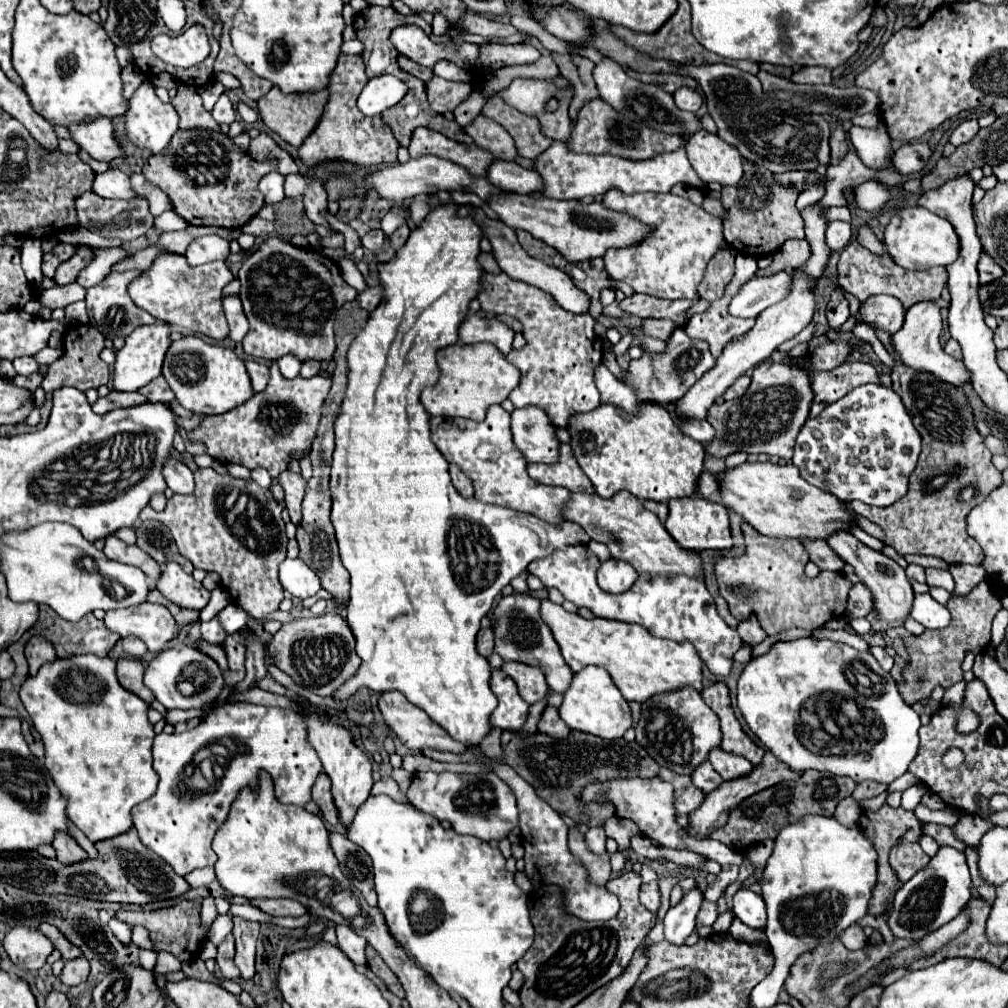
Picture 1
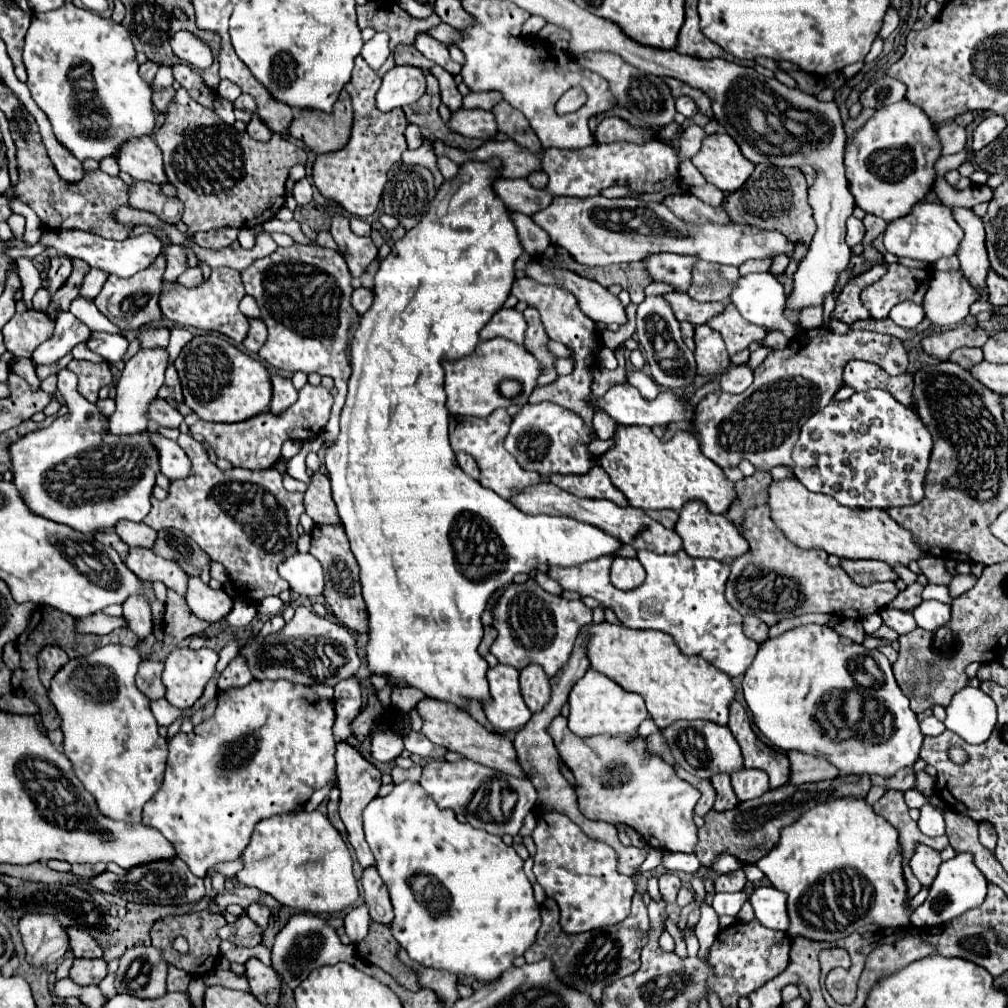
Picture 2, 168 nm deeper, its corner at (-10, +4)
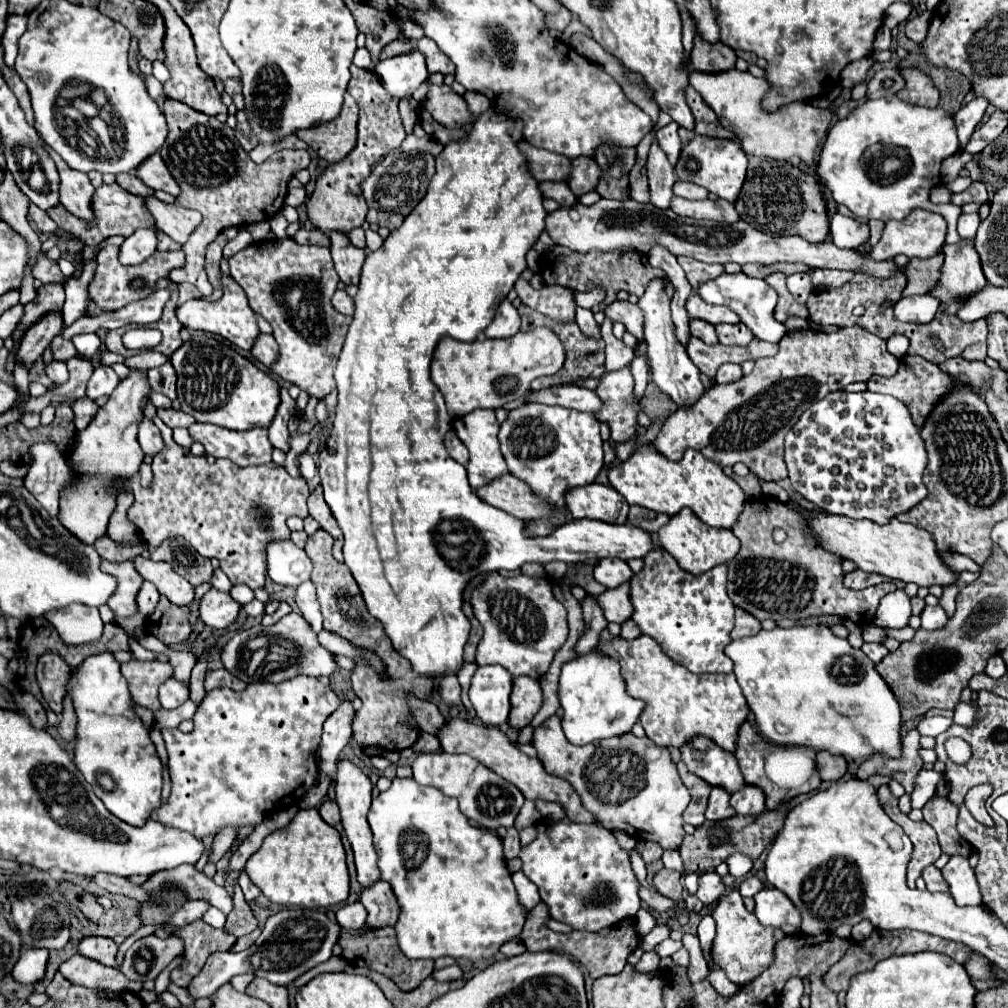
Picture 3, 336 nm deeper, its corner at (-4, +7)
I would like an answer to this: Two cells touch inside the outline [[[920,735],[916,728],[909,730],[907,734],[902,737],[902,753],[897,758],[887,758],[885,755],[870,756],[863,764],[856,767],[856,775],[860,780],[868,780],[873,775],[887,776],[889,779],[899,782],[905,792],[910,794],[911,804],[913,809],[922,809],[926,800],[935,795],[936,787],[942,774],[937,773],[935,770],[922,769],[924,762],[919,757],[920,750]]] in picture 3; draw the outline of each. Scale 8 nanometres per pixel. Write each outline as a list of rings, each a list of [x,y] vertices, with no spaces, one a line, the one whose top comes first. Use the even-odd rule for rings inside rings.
[[[916,728],[909,730],[902,737],[902,753],[897,758],[885,755],[870,756],[863,764],[856,767],[856,775],[860,780],[868,780],[873,775],[887,776],[899,782],[905,792],[910,794],[916,788],[916,780],[924,762],[919,757],[920,735]]]
[[[922,769],[916,780],[916,788],[910,793],[911,804],[913,809],[922,809],[926,800],[935,795],[936,787],[942,774],[937,773],[935,770]]]

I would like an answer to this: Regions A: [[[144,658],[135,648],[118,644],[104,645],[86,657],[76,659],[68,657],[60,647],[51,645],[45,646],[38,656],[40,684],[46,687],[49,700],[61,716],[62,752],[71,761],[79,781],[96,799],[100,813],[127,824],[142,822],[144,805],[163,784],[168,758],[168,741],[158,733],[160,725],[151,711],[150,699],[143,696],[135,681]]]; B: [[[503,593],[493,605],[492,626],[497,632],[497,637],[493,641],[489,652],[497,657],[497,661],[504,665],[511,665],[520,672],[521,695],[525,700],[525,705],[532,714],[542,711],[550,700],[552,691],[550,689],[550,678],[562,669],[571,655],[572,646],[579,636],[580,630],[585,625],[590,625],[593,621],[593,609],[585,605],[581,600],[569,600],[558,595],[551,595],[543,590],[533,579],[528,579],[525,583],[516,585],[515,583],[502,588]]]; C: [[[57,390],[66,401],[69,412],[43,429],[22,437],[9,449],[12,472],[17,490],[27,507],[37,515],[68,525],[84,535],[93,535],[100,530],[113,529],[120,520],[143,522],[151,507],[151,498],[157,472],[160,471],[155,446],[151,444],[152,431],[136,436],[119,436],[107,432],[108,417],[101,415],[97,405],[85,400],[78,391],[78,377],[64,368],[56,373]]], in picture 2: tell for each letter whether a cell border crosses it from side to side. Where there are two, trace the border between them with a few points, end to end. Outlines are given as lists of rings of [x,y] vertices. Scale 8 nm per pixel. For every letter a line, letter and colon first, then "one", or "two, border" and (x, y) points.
A: two, border (70, 658), (53, 675), (47, 690)
B: two, border (520, 672), (527, 664), (536, 663), (549, 678)
C: one

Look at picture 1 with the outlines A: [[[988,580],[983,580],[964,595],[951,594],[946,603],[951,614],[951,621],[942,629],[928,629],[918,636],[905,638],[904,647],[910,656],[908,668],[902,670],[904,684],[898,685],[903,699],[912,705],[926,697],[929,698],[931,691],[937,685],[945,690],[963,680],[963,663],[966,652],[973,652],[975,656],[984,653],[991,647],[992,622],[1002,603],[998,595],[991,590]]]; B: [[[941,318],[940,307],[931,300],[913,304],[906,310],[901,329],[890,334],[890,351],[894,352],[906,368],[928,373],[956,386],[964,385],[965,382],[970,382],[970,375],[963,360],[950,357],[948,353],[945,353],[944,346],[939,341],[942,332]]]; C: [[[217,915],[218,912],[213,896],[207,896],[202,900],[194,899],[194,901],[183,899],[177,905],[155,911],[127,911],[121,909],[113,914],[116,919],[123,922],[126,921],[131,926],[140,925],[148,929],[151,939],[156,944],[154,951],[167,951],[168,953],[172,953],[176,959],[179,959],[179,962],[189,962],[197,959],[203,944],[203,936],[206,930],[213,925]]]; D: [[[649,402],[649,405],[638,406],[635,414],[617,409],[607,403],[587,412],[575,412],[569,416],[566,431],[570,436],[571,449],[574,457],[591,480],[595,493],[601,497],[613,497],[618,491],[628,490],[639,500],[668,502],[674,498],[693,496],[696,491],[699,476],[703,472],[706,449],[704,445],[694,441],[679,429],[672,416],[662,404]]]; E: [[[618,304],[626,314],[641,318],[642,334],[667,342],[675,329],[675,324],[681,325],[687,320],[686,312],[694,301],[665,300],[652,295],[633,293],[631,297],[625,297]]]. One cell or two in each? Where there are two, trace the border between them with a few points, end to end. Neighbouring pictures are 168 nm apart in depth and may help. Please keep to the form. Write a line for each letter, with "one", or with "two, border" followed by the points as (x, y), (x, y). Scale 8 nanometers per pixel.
A: one
B: one
C: two, border (202, 900), (199, 923), (206, 929)
D: one
E: two, border (641, 320), (646, 317), (667, 318), (674, 324)

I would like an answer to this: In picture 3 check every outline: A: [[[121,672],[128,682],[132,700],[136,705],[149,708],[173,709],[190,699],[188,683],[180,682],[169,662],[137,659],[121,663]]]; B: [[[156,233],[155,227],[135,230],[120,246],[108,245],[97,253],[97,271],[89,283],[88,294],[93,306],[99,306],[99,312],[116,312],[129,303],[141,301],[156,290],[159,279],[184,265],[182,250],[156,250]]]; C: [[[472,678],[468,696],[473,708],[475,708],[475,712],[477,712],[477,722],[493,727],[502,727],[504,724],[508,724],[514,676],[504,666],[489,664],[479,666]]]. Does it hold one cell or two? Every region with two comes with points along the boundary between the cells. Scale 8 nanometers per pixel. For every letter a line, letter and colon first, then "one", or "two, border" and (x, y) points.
A: two, border (173, 676), (167, 677), (157, 688), (160, 706)
B: two, border (118, 246), (117, 258), (125, 265), (137, 265), (156, 251)
C: one

